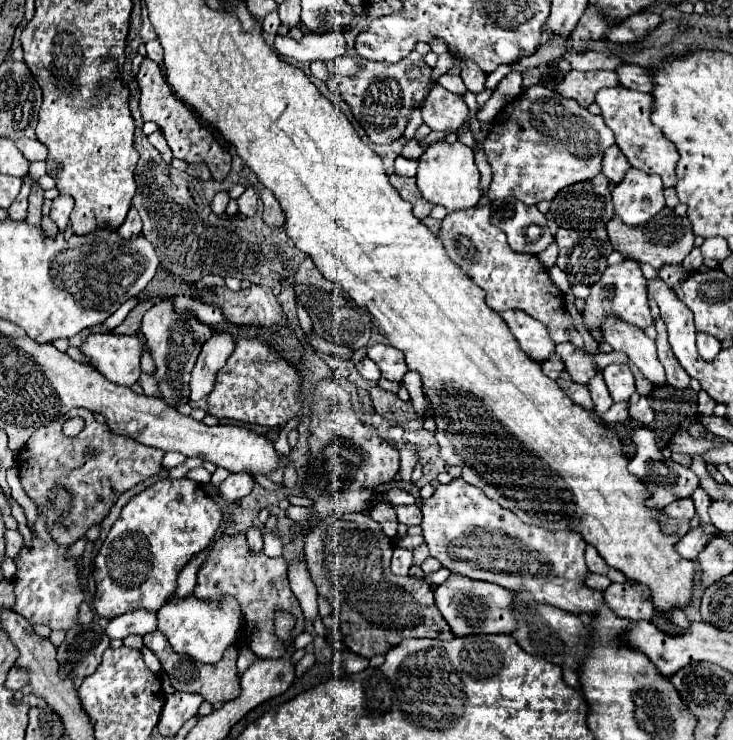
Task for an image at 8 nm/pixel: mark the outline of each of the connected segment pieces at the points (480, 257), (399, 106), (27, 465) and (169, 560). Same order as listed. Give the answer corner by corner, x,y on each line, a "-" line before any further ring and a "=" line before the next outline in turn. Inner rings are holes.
481,204
467,210
451,212
439,232
439,240
443,242
449,258
487,294
487,304
495,312
505,310
523,310
535,320
543,322
549,328
549,334
555,344
567,342
567,332
575,326
571,314
565,310
563,292
553,284
547,268
533,254
513,252
507,244
507,236
489,222
491,212
489,204
=
347,52
343,58
329,60
325,64
331,74
329,88
333,92
339,92
343,100
351,106
353,116
361,120
373,144
389,144
397,140
403,134
415,104
421,102
429,90
431,68
425,64
419,52
411,52
395,64
353,60
353,54
=
75,408
69,410
69,414
61,416
59,420
35,430
35,434
19,450
17,468
25,494
37,504
37,508
43,508
51,538
59,546
71,546
79,538
83,538
91,526
103,522
111,506
117,502
119,494
147,480
149,476
155,476
163,468
161,460
163,460
163,450
143,446
129,436
111,434
109,428
103,422
97,422
89,410
-
73,416
81,416
85,420
85,428
77,438
69,438
61,432
63,422
-
85,450
97,454
83,456
-
57,486
65,486
69,494
73,494
75,498
67,518
61,518
61,512
53,510
51,506
53,490
57,490
=
179,478
179,480
163,480
157,482
149,488
145,488
141,494
133,496
121,510
121,516
115,520
111,526
105,542
101,544
93,564
93,578
95,578
95,598
93,598
93,608
99,616
103,618
115,618
125,612
135,612
135,610
149,610
157,612
175,592
177,588
177,576
183,570
183,566
201,550
209,548
211,542
217,536
219,524
221,524
223,512
221,506
211,500
203,488
189,480
189,478

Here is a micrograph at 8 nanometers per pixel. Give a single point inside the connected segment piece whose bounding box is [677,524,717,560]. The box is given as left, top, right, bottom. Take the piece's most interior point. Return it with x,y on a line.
693,542

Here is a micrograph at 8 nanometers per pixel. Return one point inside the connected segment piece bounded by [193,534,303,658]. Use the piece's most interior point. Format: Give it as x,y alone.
259,583

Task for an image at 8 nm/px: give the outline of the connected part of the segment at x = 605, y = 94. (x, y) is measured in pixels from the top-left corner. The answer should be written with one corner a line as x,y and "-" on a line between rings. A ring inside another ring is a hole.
615,86
615,88
601,88
597,92
595,102
601,108
603,120
611,126
611,130
615,134
615,144
627,156
629,164
637,170
647,172
647,174
659,174
665,188
675,188
675,184
677,184
675,166
677,166
677,160
679,160
679,152
663,136
663,132
651,122
653,96
637,92
637,90
623,88
623,86

